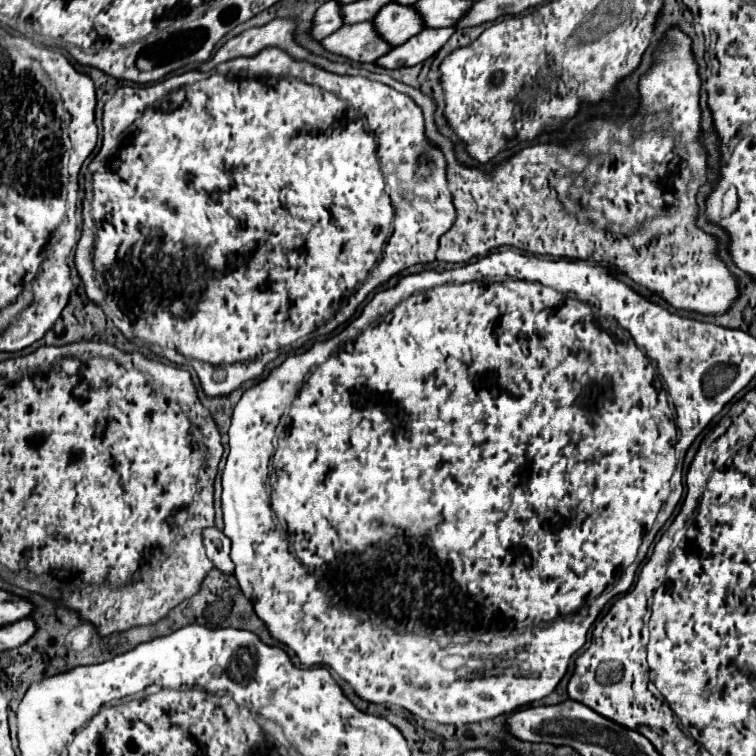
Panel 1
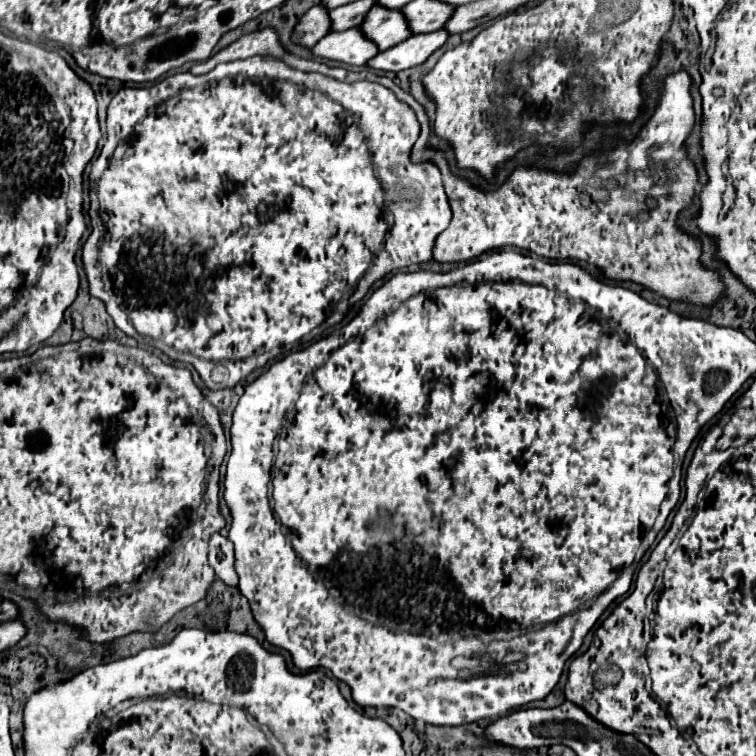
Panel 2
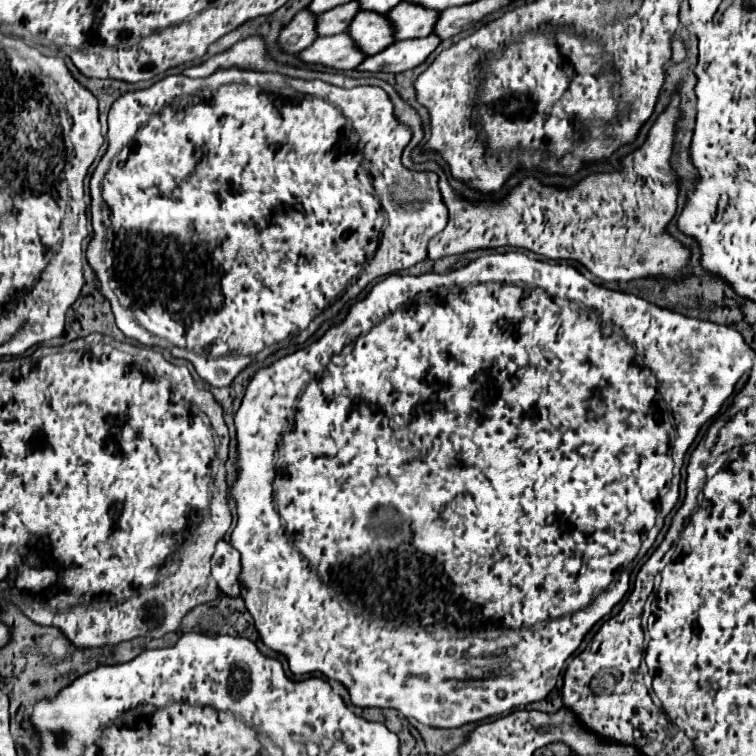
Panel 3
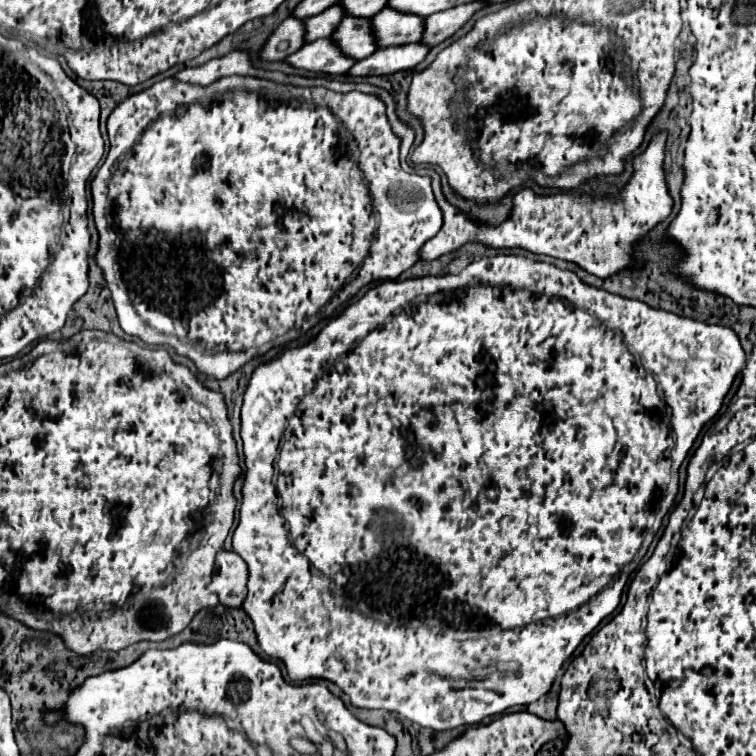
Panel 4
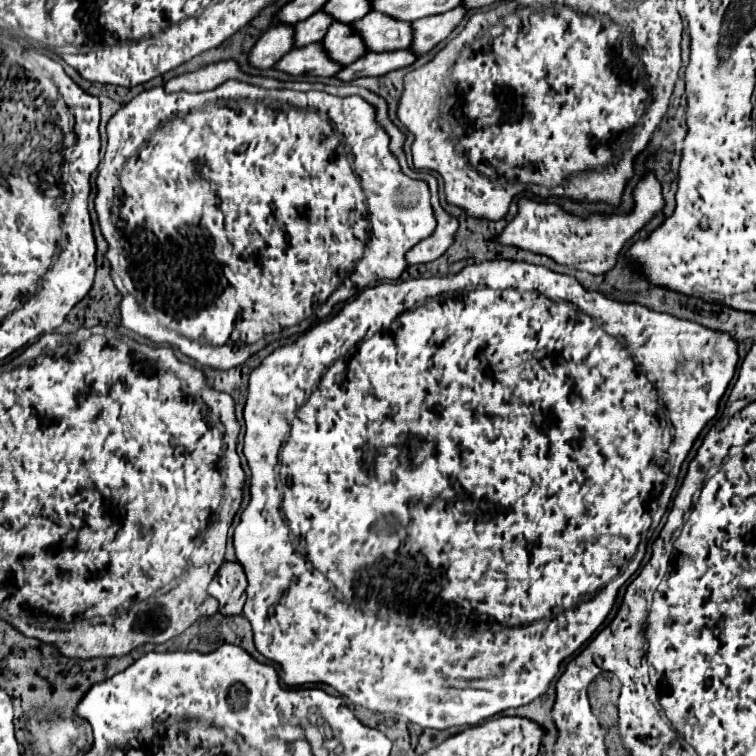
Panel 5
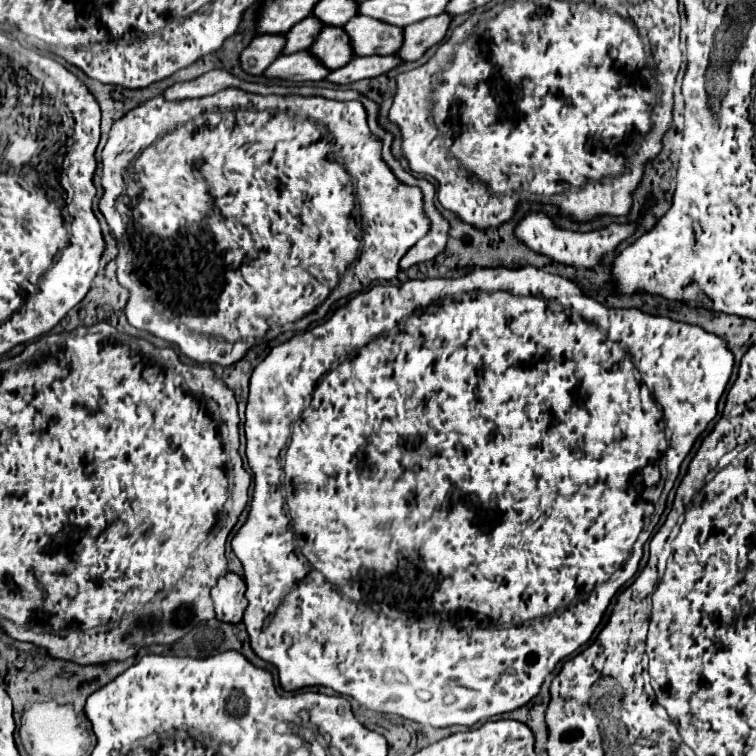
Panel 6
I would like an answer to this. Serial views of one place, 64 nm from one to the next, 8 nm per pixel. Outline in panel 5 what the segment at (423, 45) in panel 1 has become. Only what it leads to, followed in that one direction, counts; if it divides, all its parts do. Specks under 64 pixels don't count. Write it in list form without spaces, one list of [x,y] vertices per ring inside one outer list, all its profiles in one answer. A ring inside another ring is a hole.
[[[400,50],[400,52],[368,52],[360,60],[344,66],[344,70],[338,74],[342,82],[350,82],[360,76],[384,76],[392,70],[412,66],[416,62],[416,54],[412,50]]]

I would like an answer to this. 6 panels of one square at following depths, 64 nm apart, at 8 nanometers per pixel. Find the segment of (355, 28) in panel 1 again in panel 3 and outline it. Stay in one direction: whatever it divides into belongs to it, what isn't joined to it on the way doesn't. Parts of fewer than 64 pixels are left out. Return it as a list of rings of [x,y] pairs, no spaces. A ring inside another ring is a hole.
[[[342,32],[336,36],[316,38],[312,46],[300,52],[300,58],[306,64],[324,64],[336,70],[350,70],[360,66],[366,54],[356,46],[348,32]]]

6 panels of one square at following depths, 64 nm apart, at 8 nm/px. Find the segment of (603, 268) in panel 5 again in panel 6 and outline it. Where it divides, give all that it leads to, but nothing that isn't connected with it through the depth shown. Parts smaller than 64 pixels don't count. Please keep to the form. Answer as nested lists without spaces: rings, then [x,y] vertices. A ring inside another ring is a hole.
[[[528,212],[514,228],[514,236],[522,240],[528,248],[534,252],[540,252],[560,264],[574,266],[574,268],[598,268],[604,264],[608,252],[616,250],[616,246],[632,236],[636,230],[636,224],[608,224],[600,232],[574,232],[574,230],[564,230],[554,224],[554,220],[546,212]]]

